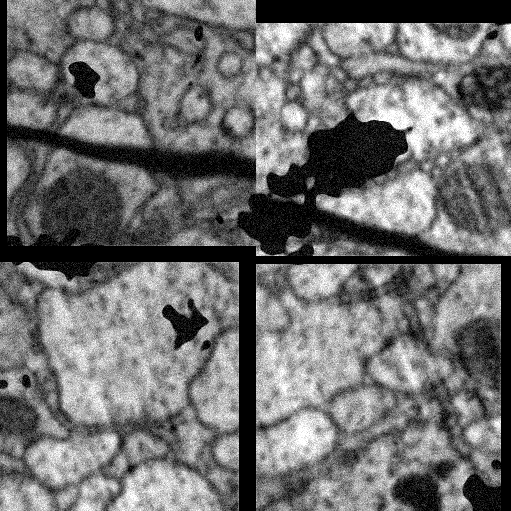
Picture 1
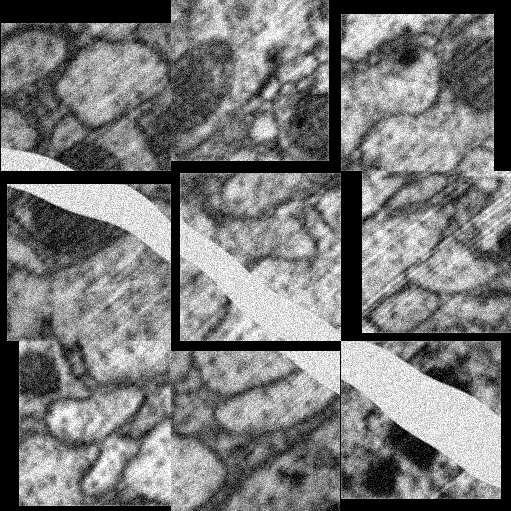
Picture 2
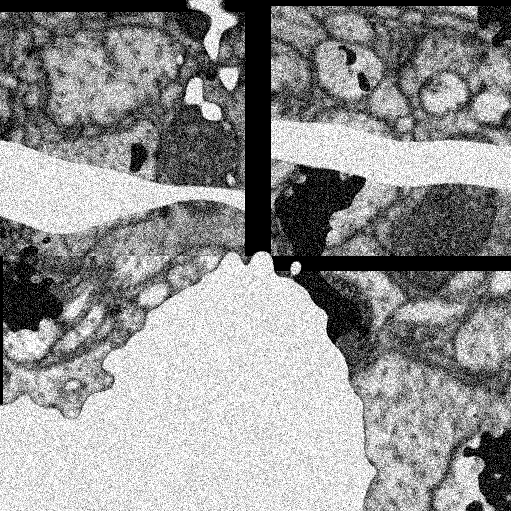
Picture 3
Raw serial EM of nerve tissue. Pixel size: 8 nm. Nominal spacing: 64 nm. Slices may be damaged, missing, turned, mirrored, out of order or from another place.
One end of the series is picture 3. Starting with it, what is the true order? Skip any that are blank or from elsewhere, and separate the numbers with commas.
3, 1, 2

